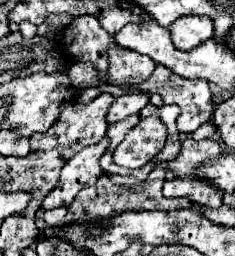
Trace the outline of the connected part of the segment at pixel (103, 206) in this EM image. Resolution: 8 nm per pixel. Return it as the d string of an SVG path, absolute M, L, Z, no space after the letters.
M158 161L158 163L154 165L154 169L150 171L150 175L148 175L146 181L142 181L142 183L134 183L134 181L128 183L128 177L102 173L100 179L98 179L92 187L86 187L86 189L78 191L78 195L74 197L74 201L72 201L70 205L44 211L44 221L46 221L48 225L66 225L66 223L76 223L76 221L92 221L94 217L118 215L118 213L124 213L124 211L196 209L196 205L194 205L194 203L188 203L188 199L164 199L164 195L162 195L164 173L166 173L166 169L164 169L164 163L162 163L162 161Z

